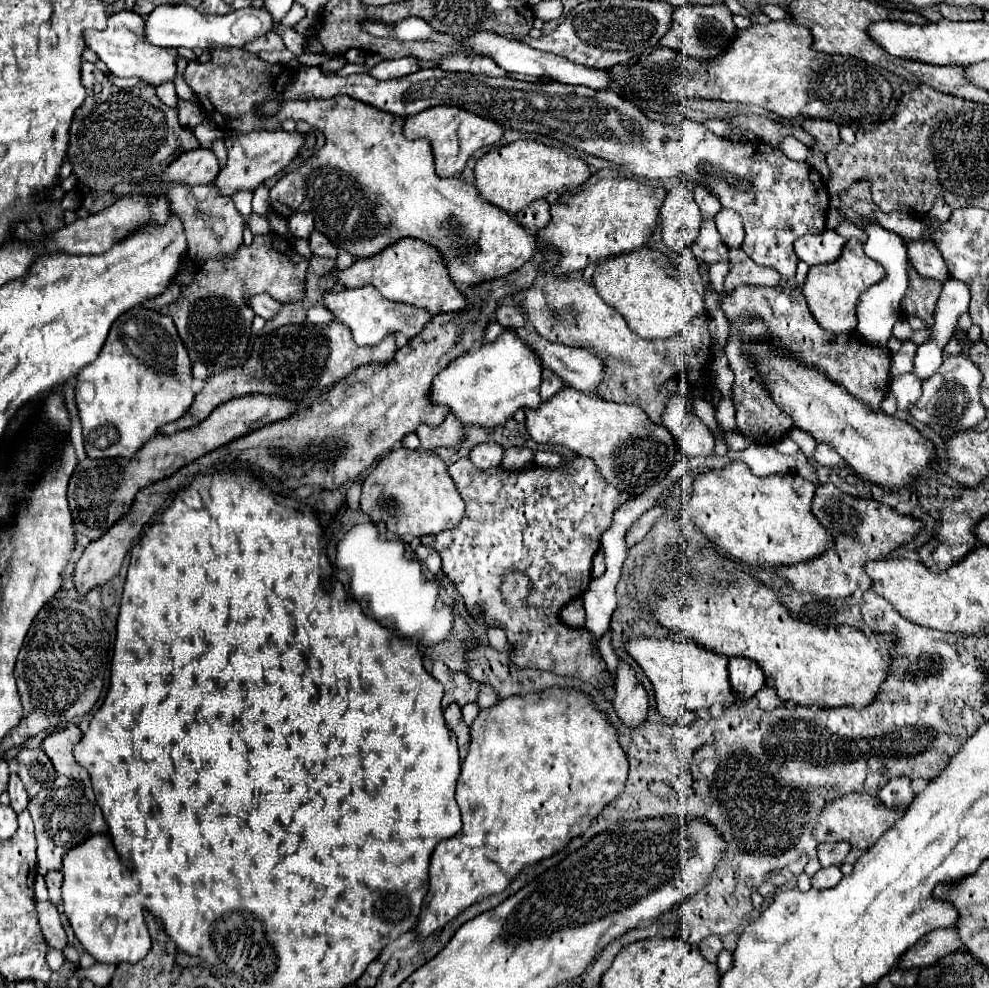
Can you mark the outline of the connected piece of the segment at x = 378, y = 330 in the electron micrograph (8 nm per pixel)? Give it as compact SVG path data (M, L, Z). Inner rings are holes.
M370 285L358 289L344 289L342 293L326 293L326 307L336 315L338 321L342 321L346 327L350 327L350 331L354 331L352 337L358 345L374 345L380 343L386 335L394 333L404 333L408 339L412 339L422 331L424 323L432 319L428 311L384 299Z

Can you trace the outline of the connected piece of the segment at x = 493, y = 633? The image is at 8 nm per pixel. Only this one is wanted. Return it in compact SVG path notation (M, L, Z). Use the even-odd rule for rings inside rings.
M488 627L488 643L490 643L496 651L506 651L506 653L510 653L506 633L504 633L500 627Z

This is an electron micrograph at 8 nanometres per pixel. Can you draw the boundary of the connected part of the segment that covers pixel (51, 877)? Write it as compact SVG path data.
M62 871L46 873L46 885L50 891L50 901L54 905L58 905L60 903L60 889L62 889Z

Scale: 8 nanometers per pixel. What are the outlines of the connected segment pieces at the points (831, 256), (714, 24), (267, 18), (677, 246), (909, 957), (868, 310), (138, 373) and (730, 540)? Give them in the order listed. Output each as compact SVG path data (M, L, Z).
M824 229L822 233L816 235L804 235L802 239L794 241L794 251L800 261L812 265L820 263L832 263L842 255L842 249L848 239L838 235L832 229Z
M686 3L686 5L674 9L670 29L660 39L658 45L670 47L670 49L676 47L696 59L712 59L728 47L734 33L736 33L736 25L732 23L732 13L726 5L722 5L722 3L716 3L716 5L690 5L690 3Z
M162 5L146 17L146 39L158 47L188 47L214 51L222 47L242 47L274 29L272 15L262 7L246 7L228 15L202 15L190 5Z
M678 183L668 191L660 207L660 217L662 217L662 239L666 247L678 253L690 247L694 235L698 235L698 223L702 221L702 217L694 201L692 187L688 183Z
M950 927L950 929L938 929L928 933L926 937L922 937L912 949L908 949L902 959L900 959L900 967L902 969L912 969L912 967L924 967L930 963L936 963L942 955L948 953L956 953L962 951L964 943L958 937L958 929Z
M868 223L866 225L866 233L868 233L868 241L864 245L864 253L878 261L886 275L882 281L878 281L876 285L868 287L858 303L856 303L856 317L858 317L858 325L856 325L856 333L866 341L866 343L874 343L874 345L886 345L888 337L892 333L892 325L898 321L900 317L900 299L906 293L908 287L908 259L906 259L906 243L902 241L900 235L876 225L876 223Z
M144 307L122 313L100 355L76 375L76 407L88 457L132 457L160 427L186 413L194 401L190 387L192 363L172 319Z
M734 461L722 469L698 473L690 489L684 491L680 513L734 559L750 563L752 567L794 565L814 559L832 543L832 537L810 513L814 489L816 485L800 473L756 477L746 463Z

